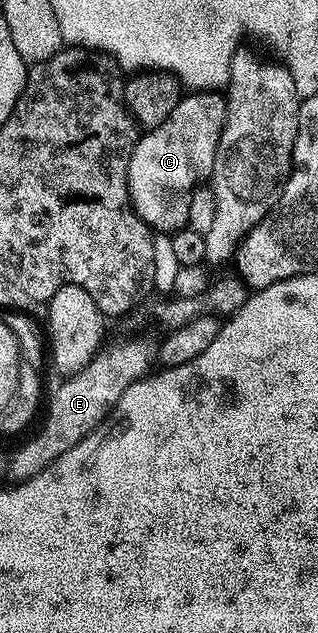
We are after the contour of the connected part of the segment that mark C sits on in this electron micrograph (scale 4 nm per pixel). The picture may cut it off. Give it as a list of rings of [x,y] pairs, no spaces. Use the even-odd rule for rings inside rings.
[[[221,91],[196,92],[183,95],[176,110],[160,122],[160,126],[143,131],[128,162],[126,181],[130,205],[142,221],[162,234],[173,234],[189,225],[191,192],[199,183],[198,171],[213,165],[218,136],[226,117],[226,101]]]

